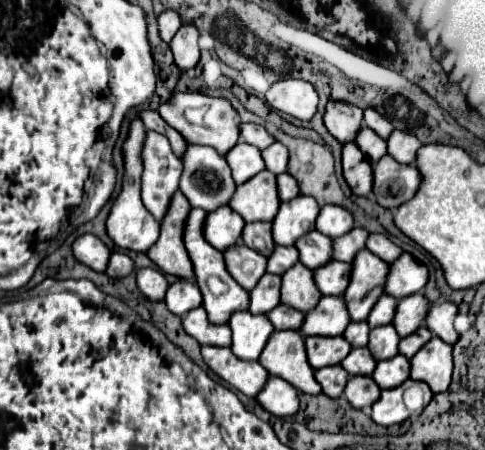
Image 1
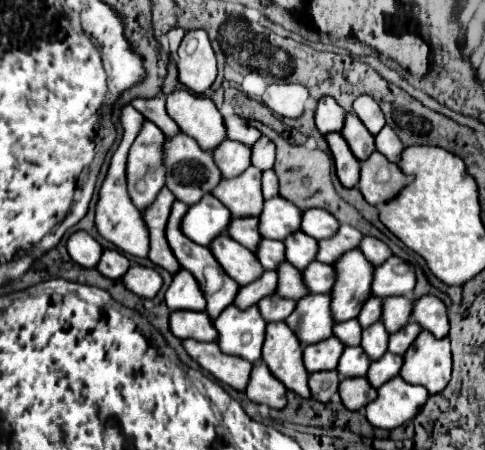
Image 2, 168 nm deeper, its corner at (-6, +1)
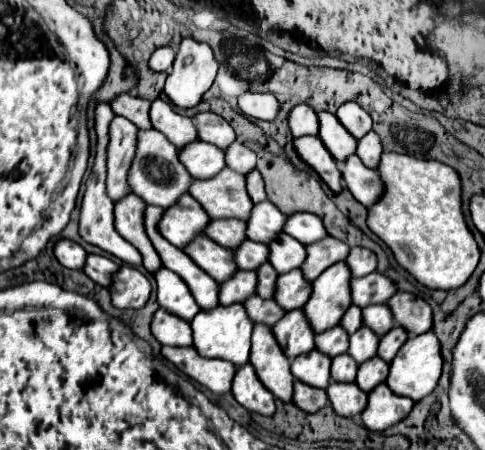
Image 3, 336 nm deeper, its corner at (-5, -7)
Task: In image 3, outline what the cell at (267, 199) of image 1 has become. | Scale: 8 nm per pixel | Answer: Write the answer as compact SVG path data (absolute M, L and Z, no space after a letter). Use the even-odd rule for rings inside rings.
M225 168L211 180L195 180L189 192L211 218L239 218L249 220L253 202L247 194L247 178Z

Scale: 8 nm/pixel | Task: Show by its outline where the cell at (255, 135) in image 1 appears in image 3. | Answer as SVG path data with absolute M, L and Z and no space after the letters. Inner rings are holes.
M213 112L197 114L195 116L195 124L199 128L199 138L203 142L215 144L221 150L229 148L237 140L235 138L235 130L231 128L231 124L227 120L223 120L221 116L213 114Z

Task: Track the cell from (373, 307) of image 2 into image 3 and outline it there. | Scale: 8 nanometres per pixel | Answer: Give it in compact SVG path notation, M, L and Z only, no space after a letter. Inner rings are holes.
M351 306L347 310L347 316L343 316L343 324L341 324L349 334L357 332L361 326L363 326L363 314L361 314L361 308L359 306Z

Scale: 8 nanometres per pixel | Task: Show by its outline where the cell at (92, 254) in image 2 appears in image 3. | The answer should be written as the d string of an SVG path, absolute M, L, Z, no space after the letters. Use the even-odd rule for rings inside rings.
M59 240L57 244L55 244L55 258L63 264L63 266L67 266L67 268L71 268L71 270L81 270L83 266L85 266L85 260L87 260L87 252L83 250L83 246L81 244L77 244L77 242L73 242L73 240Z

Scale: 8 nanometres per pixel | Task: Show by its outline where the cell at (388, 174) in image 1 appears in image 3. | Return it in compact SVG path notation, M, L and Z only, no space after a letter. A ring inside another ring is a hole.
M351 156L349 160L345 160L341 164L341 172L343 172L343 180L345 180L349 192L365 208L371 208L383 196L385 184L383 184L379 172L365 168L365 164L359 160L359 156Z

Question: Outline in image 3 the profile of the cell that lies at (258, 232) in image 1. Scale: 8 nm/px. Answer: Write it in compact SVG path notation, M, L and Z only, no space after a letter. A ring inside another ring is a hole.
M211 220L207 226L207 236L229 250L237 250L239 244L247 240L245 230L247 224L243 220Z

